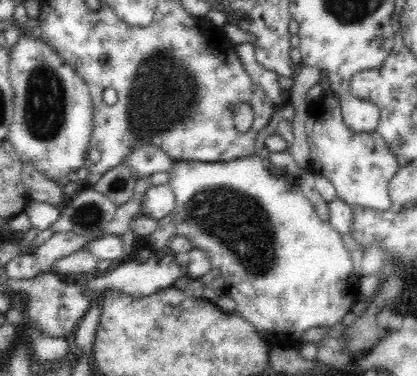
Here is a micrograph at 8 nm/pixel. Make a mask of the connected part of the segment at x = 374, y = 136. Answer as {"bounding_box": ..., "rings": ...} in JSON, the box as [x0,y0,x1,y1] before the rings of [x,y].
{"bounding_box":[305,96,400,210],"rings":[[[318,96],[306,101],[310,107],[305,120],[311,161],[309,169],[326,176],[334,185],[336,196],[350,206],[391,210],[389,182],[400,166],[382,135],[377,130],[352,132],[343,121],[341,103],[334,96],[328,96],[328,100]]]}

